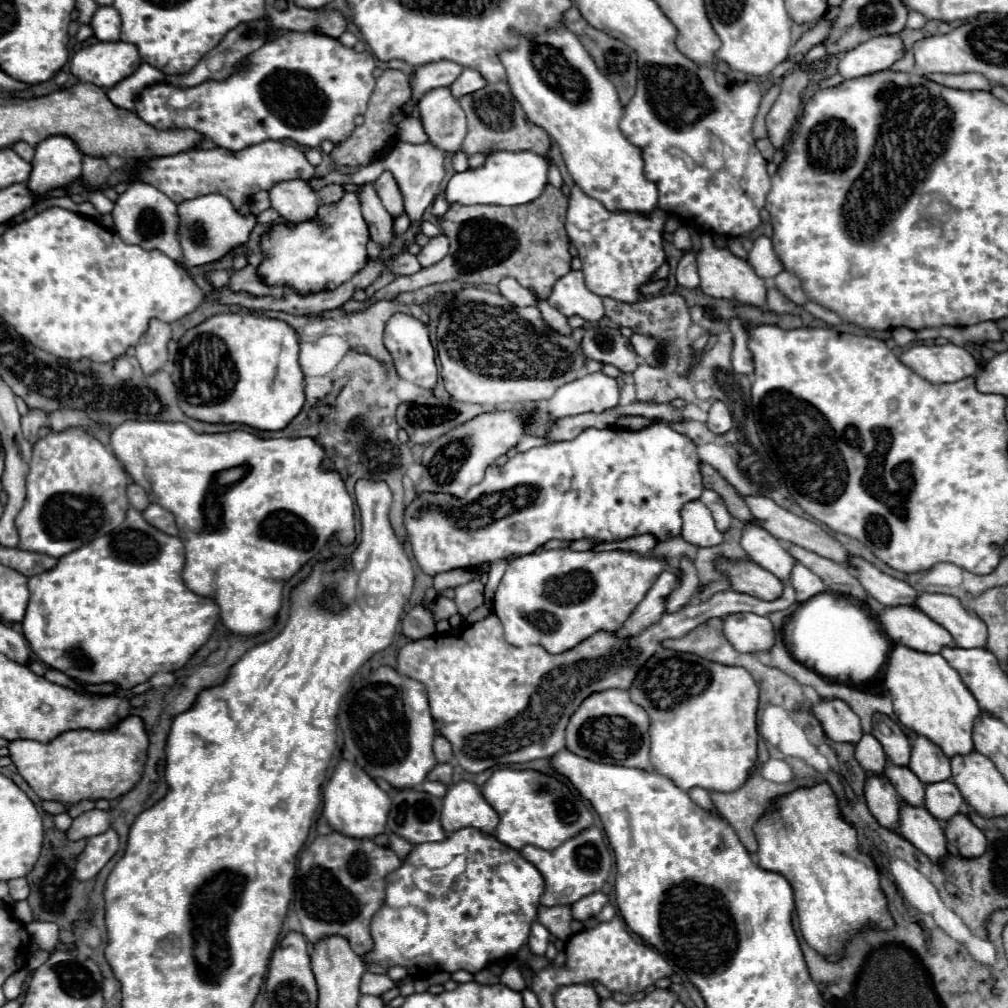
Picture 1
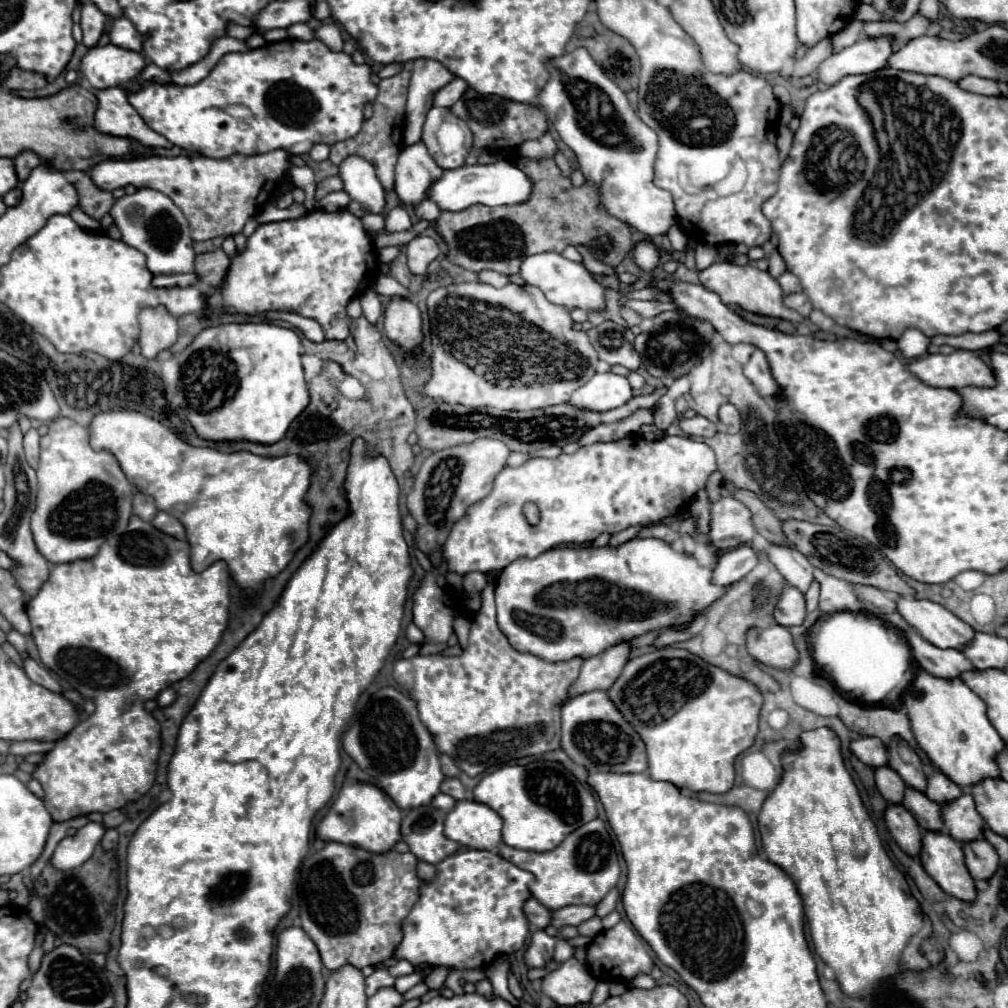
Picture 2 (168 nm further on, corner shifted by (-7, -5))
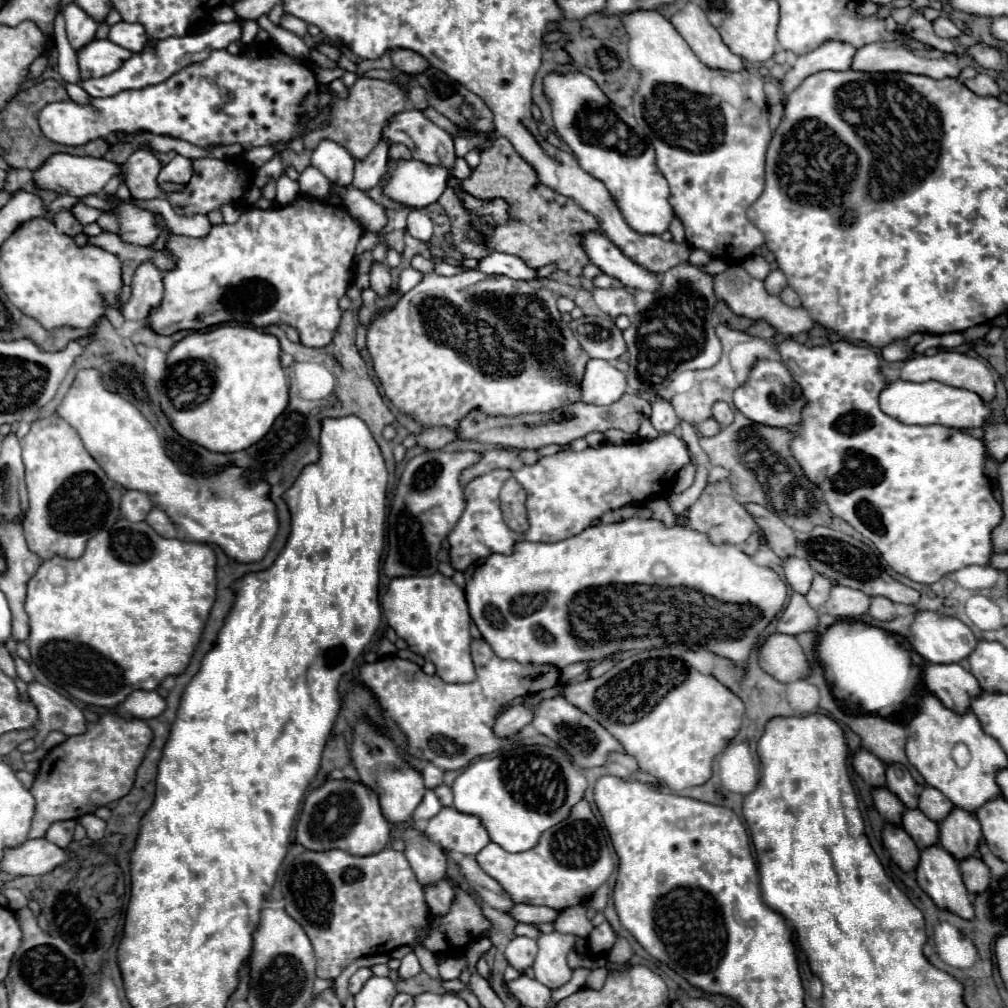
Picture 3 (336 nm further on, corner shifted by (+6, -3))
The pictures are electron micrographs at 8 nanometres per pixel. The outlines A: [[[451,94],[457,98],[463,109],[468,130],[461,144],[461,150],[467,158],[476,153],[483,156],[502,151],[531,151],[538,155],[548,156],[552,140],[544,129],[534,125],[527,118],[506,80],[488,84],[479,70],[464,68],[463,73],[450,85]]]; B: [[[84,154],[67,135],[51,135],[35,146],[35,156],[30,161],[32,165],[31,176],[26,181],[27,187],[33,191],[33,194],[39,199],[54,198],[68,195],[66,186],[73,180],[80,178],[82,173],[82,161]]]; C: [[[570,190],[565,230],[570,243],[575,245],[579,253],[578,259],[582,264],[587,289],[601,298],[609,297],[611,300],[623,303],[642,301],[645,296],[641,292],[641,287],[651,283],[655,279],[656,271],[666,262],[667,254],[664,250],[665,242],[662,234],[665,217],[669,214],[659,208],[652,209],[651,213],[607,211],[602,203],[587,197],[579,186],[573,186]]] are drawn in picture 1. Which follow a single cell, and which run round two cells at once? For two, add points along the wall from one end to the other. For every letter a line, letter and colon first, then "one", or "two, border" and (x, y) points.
A: two, border (488, 84), (485, 84), (477, 91), (469, 92), (458, 100)
B: one
C: one

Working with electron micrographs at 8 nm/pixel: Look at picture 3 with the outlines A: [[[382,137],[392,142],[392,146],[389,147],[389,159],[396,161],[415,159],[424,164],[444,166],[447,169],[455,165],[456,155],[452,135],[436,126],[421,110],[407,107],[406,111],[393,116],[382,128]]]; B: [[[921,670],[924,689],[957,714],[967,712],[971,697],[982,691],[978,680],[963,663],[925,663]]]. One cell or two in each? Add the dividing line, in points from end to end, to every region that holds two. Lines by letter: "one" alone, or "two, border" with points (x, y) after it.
A: two, border (392, 143), (402, 143), (413, 158)
B: one

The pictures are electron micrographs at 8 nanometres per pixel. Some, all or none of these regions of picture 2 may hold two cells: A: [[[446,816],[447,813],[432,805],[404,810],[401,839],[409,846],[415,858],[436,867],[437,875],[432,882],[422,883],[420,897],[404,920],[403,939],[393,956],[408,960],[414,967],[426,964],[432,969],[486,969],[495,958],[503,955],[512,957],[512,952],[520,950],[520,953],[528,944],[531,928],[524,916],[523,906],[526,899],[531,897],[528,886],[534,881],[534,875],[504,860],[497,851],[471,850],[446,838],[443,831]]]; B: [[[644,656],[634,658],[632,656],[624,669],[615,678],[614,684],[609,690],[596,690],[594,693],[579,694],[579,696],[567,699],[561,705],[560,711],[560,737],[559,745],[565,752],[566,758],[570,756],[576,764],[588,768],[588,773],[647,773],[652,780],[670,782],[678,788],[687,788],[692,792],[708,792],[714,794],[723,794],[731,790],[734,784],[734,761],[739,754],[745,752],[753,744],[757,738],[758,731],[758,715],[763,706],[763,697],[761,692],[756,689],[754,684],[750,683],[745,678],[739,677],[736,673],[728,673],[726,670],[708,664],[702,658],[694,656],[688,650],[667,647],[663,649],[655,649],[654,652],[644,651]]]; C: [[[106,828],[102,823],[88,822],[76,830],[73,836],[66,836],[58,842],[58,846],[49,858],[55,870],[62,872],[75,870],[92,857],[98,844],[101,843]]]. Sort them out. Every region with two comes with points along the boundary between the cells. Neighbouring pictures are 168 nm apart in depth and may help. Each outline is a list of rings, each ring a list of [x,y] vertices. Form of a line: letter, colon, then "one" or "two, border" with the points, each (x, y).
A: two, border (461, 847), (458, 851), (434, 866)
B: two, border (606, 691), (606, 696), (610, 702), (641, 739), (645, 747), (647, 772)
C: one

